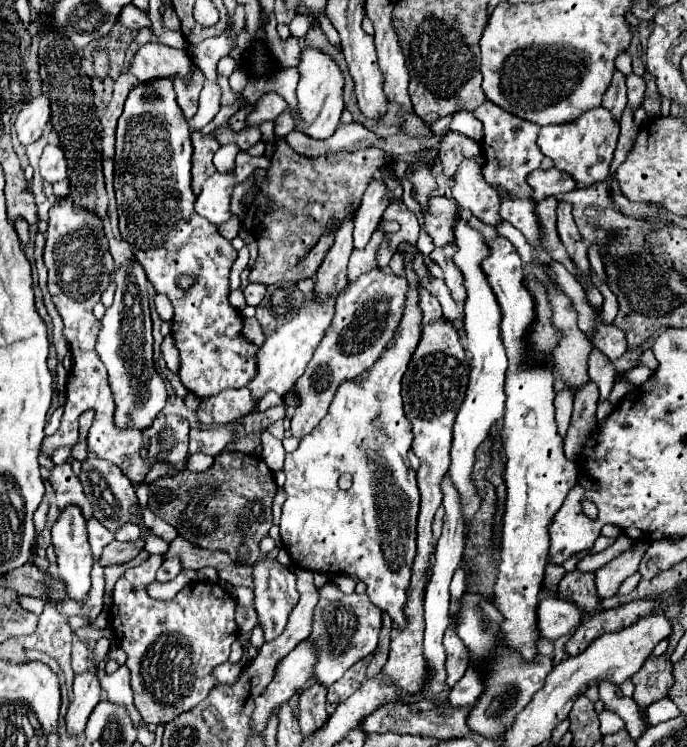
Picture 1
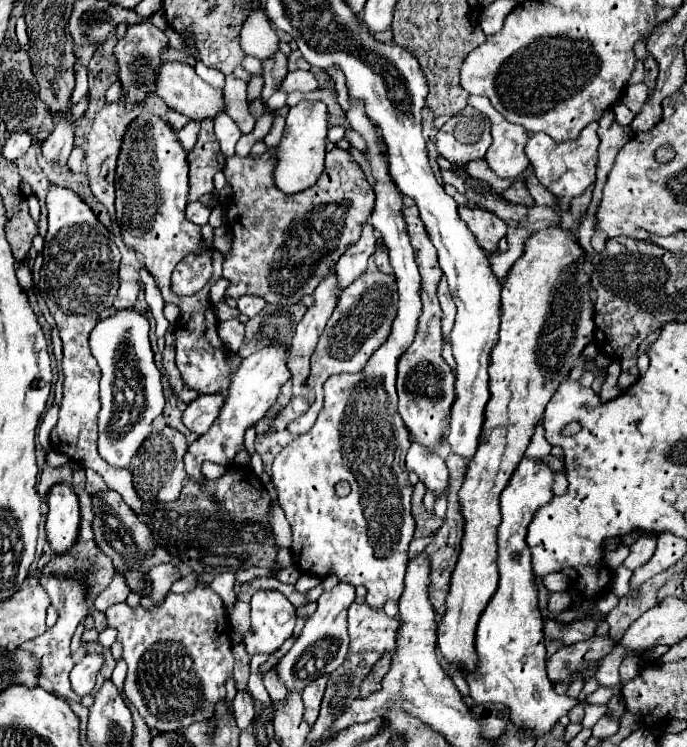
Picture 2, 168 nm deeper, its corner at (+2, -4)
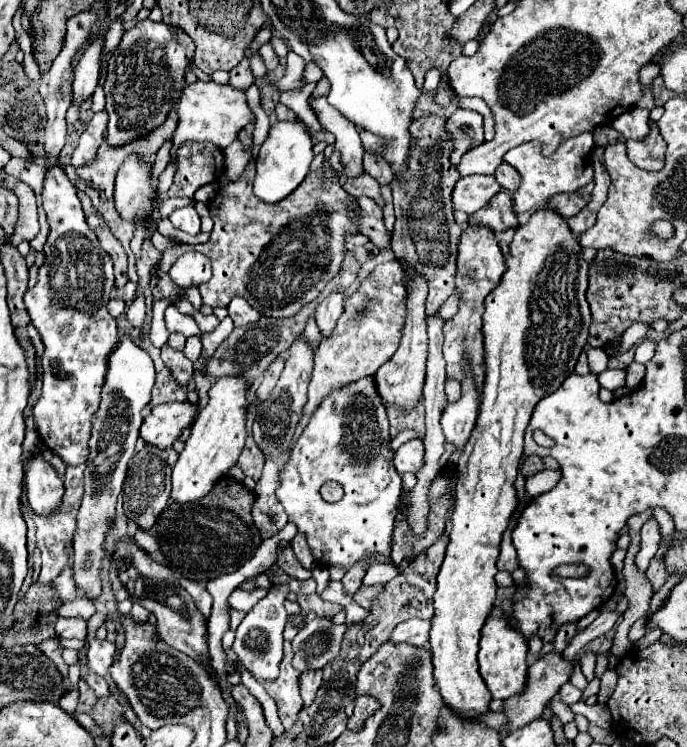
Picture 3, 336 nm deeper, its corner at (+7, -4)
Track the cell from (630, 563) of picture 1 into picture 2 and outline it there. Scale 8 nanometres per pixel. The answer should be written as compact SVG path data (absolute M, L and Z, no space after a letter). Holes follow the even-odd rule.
M642 534L632 546L630 546L630 556L624 560L624 566L628 570L636 570L644 566L656 550L656 534Z

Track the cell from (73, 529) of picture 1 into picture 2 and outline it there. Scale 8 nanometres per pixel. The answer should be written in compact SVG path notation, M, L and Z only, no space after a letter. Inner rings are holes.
M54 484L44 504L48 506L46 514L46 534L52 550L56 554L68 550L76 538L80 528L80 506L78 496L68 484Z

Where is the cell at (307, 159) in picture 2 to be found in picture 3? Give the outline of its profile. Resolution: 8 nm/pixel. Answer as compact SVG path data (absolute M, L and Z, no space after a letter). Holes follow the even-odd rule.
M295 118L291 122L275 122L257 156L257 174L253 186L255 194L267 204L275 204L287 198L305 180L313 156L313 138L307 130L307 124L301 118Z

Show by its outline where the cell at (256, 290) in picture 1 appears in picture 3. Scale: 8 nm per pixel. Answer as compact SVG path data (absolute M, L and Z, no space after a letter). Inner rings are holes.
M233 298L231 304L227 306L227 310L229 310L229 316L233 318L235 326L245 326L245 324L257 322L259 316L261 316L261 314L259 314L255 308L251 308L249 302L243 300L243 298Z

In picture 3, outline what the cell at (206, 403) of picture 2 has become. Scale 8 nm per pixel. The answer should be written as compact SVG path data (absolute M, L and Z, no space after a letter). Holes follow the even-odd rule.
M169 402L155 406L153 412L143 420L141 436L147 444L167 448L171 446L185 428L191 428L197 416L197 404L191 402Z

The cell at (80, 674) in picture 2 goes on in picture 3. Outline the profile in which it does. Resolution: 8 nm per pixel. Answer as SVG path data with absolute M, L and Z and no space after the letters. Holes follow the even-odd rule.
M89 640L91 646L89 646L89 652L87 652L87 660L85 660L85 666L99 674L99 676L107 676L107 668L111 666L113 662L113 654L117 652L117 646L113 642L107 642L107 640Z

